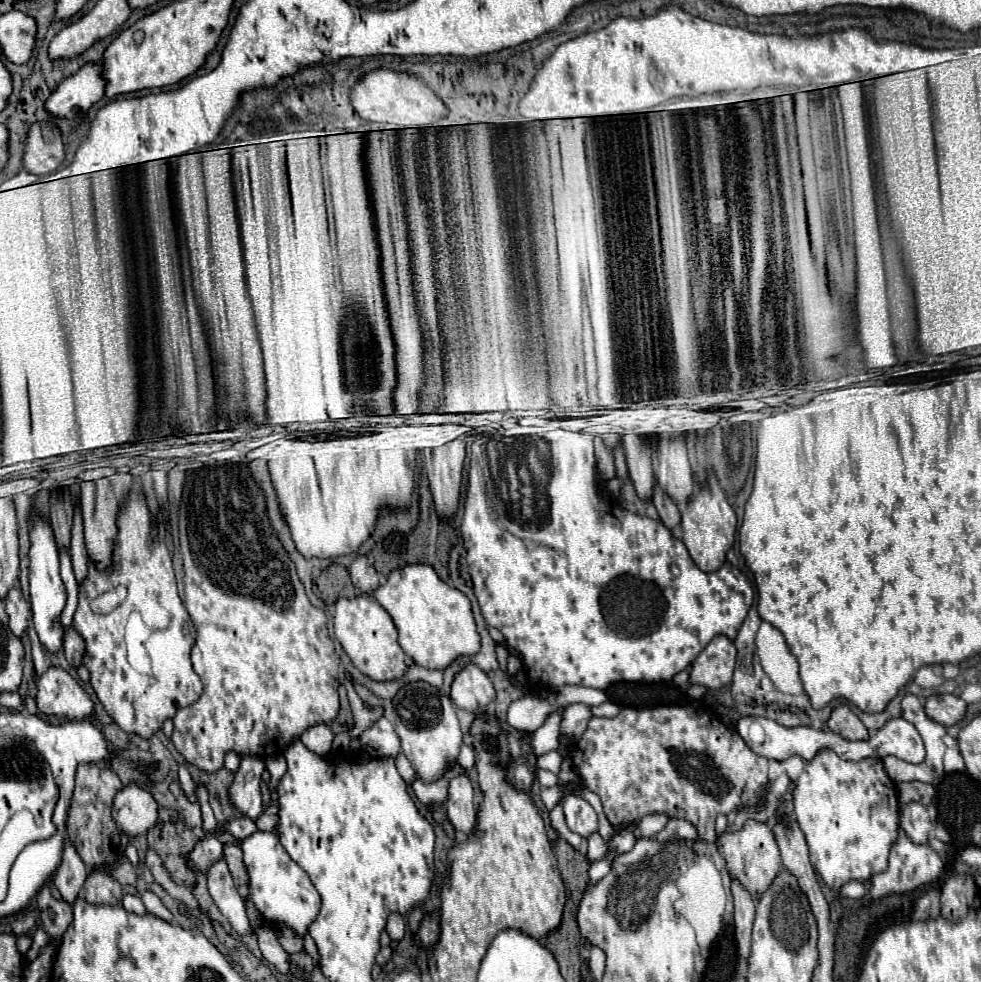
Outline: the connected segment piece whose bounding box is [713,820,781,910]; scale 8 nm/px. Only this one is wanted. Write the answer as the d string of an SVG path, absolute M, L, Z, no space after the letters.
M747 820L741 830L723 832L721 836L717 836L717 846L719 846L719 854L725 858L727 870L729 870L729 874L727 874L725 864L721 862L723 858L719 854L713 854L713 862L717 864L717 868L723 874L725 890L727 890L727 896L729 896L729 910L731 910L731 892L729 892L731 878L741 882L745 886L745 890L751 894L753 900L759 900L759 896L769 888L769 884L773 882L773 878L781 870L781 854L779 854L779 848L777 848L777 842L775 842L771 828L767 824L757 822L757 820Z

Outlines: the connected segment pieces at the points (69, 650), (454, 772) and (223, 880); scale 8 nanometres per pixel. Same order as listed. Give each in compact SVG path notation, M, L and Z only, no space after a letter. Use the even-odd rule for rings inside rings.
M69 626L65 630L65 646L63 646L63 650L65 650L65 658L67 658L69 666L79 668L83 664L85 640L83 640L83 636L73 626Z
M455 764L455 766L451 766L451 768L443 774L443 778L435 780L435 782L431 782L431 784L423 784L419 778L415 778L413 784L411 784L411 788L413 788L415 796L419 798L419 802L423 802L423 804L427 806L427 810L435 810L435 808L439 808L441 804L445 804L445 800L447 800L449 780L455 778L455 776L459 776L459 774L465 774L465 770Z
M219 860L209 868L207 888L209 888L213 902L221 910L221 914L231 922L233 930L241 936L251 934L253 926L249 924L243 898L239 896L235 884L233 884L233 878L231 878L231 872L229 872L225 860Z

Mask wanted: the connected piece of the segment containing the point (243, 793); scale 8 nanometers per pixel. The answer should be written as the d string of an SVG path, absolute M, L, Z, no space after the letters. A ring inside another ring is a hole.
M245 756L241 758L241 766L235 772L233 784L231 784L231 802L249 818L257 820L263 812L261 802L261 772L265 770L265 764L261 758Z

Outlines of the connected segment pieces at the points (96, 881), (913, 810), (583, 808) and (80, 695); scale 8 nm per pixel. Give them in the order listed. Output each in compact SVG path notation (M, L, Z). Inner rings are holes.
M93 872L89 874L85 882L85 900L89 904L121 904L123 898L123 888L121 884L103 872Z
M919 802L905 804L901 810L901 816L899 816L899 826L913 844L925 844L927 834L931 830L931 820L929 820L927 808Z
M575 794L567 796L563 802L563 810L565 810L565 820L569 830L577 832L583 838L589 838L591 834L597 832L597 814L593 806L581 796Z
M51 666L41 676L41 680L37 682L37 690L39 690L37 692L37 706L45 714L63 716L65 720L85 720L95 714L95 704L93 704L91 696L87 694L87 690L83 688L83 684L59 666Z

